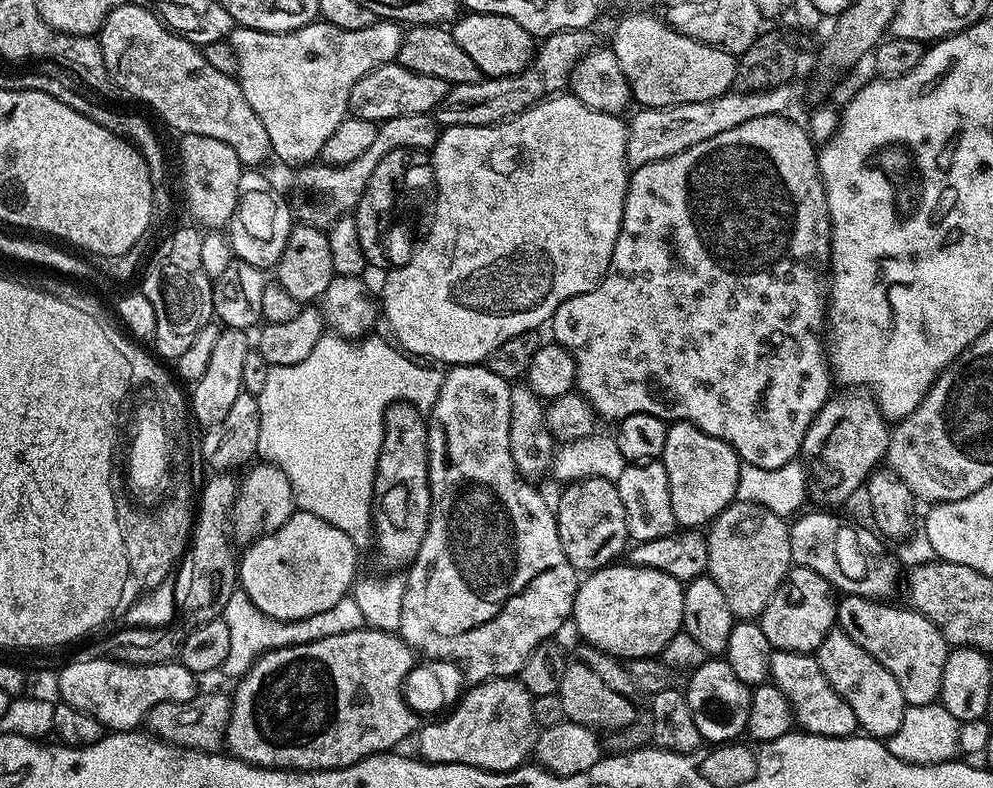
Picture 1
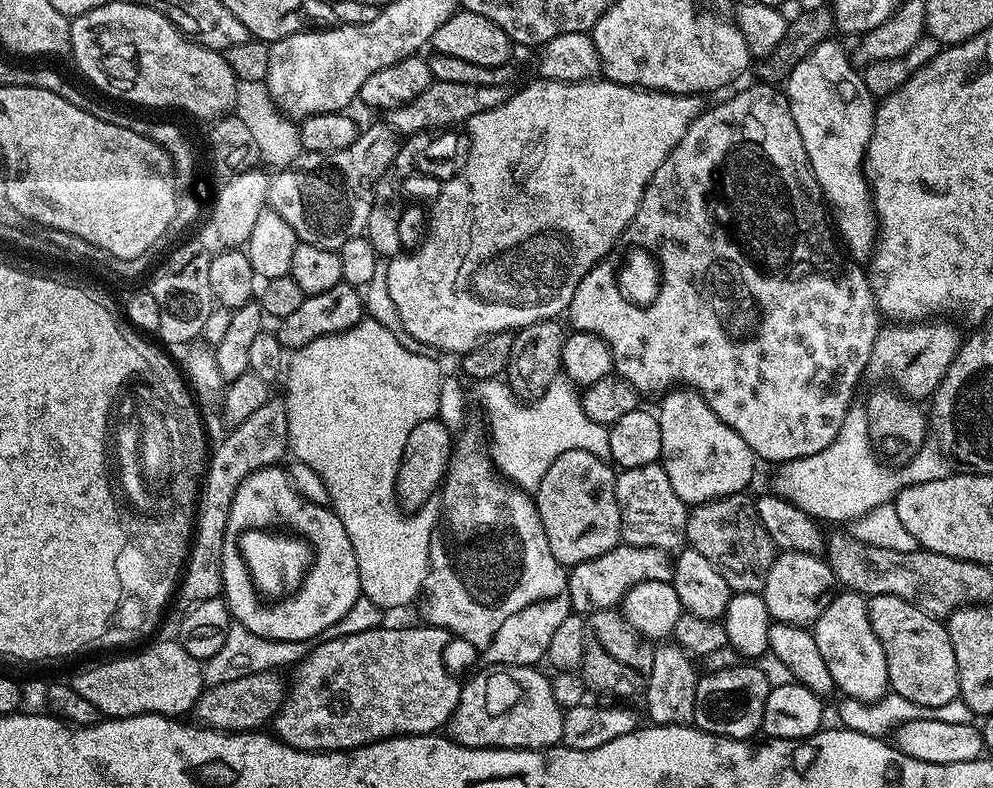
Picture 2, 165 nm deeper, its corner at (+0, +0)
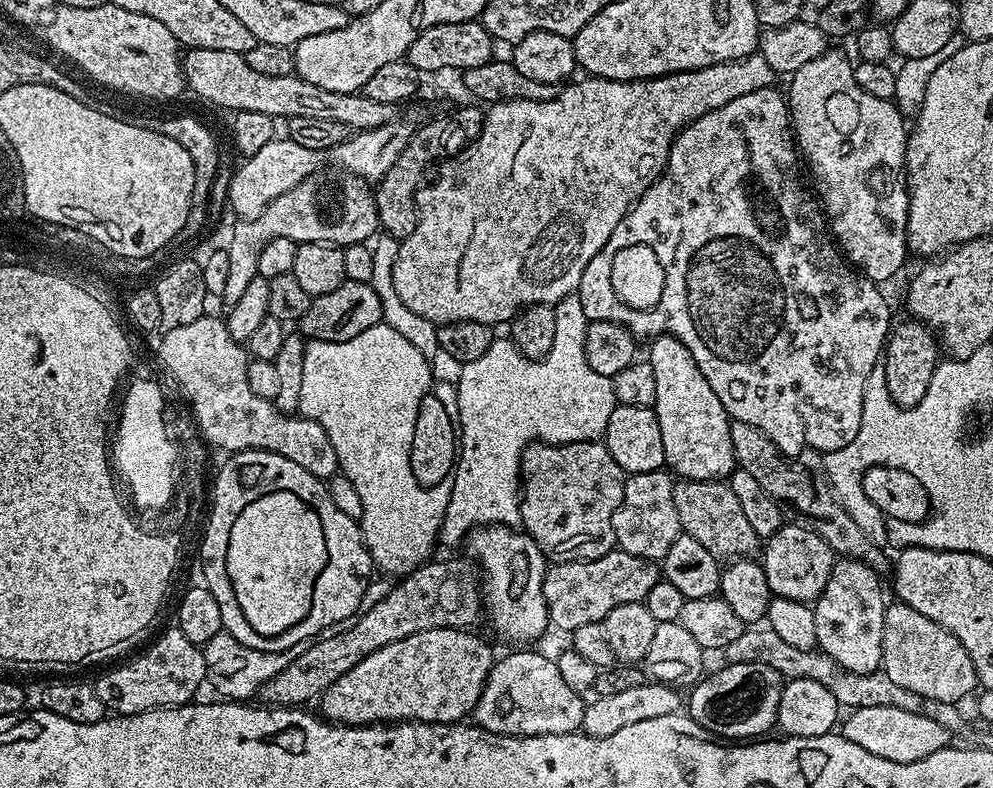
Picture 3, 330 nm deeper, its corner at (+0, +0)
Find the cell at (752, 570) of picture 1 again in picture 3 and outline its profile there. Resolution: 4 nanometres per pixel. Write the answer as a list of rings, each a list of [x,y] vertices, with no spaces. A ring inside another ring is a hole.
[[[677,479],[672,485],[674,490],[674,506],[678,510],[678,522],[680,523],[683,535],[690,538],[698,538],[710,554],[714,554],[716,559],[721,562],[731,562],[741,558],[748,558],[753,555],[752,551],[759,549],[762,544],[762,538],[750,526],[746,519],[746,514],[742,511],[741,504],[738,503],[738,497],[734,490],[727,483],[718,480],[682,480]]]

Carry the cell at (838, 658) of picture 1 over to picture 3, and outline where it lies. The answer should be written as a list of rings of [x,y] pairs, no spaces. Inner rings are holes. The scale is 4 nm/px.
[[[840,558],[830,570],[830,578],[826,582],[826,590],[814,602],[814,634],[816,648],[830,654],[838,666],[846,666],[846,670],[854,670],[854,674],[870,674],[882,668],[882,630],[884,629],[884,588],[880,585],[881,577],[862,560]]]

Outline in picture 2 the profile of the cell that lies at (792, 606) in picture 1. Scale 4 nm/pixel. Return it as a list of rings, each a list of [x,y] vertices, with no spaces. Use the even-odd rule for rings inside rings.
[[[780,552],[770,566],[770,574],[766,574],[762,595],[766,610],[775,623],[808,628],[815,624],[822,610],[830,606],[836,587],[836,575],[832,573],[827,559],[801,552]]]

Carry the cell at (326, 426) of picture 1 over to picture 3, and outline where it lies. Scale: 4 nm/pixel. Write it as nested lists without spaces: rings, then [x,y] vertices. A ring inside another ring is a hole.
[[[385,322],[370,326],[370,330],[362,330],[362,334],[358,334],[358,338],[350,338],[346,342],[308,340],[304,349],[306,350],[306,359],[302,366],[302,398],[298,409],[299,415],[303,416],[305,420],[316,420],[322,426],[322,430],[326,430],[326,434],[330,438],[330,446],[334,446],[339,471],[346,478],[350,478],[350,482],[354,482],[354,490],[358,490],[358,498],[362,498],[362,518],[358,523],[364,545],[368,547],[368,552],[372,556],[373,565],[379,571],[381,568],[384,571],[381,573],[387,574],[389,577],[403,578],[409,572],[419,568],[433,555],[433,553],[431,554],[432,547],[438,544],[440,528],[444,525],[446,506],[450,502],[450,494],[452,493],[451,483],[445,482],[425,486],[421,481],[414,478],[414,474],[410,470],[410,446],[414,442],[414,426],[418,422],[420,399],[429,395],[431,389],[428,387],[432,384],[432,364],[428,358],[419,352],[413,342],[408,342],[402,334],[398,334],[398,331],[392,329]]]

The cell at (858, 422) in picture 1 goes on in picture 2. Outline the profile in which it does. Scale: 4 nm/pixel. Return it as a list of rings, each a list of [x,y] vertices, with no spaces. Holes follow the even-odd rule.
[[[896,322],[881,327],[874,338],[874,350],[870,350],[868,372],[889,376],[895,391],[913,402],[927,401],[942,382],[950,362],[960,351],[962,336],[948,322]]]

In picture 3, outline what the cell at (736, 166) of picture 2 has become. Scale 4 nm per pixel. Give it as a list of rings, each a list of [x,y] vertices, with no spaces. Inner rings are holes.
[[[771,87],[754,90],[754,94],[742,94],[742,98],[734,98],[734,102],[726,102],[726,106],[691,120],[685,128],[676,133],[676,139],[672,141],[672,148],[668,151],[664,170],[656,177],[656,181],[660,183],[660,190],[654,190],[654,198],[640,200],[642,208],[638,210],[636,216],[662,218],[662,220],[666,218],[672,224],[682,224],[682,240],[688,240],[688,252],[690,252],[688,256],[690,262],[694,262],[690,268],[662,268],[660,312],[630,314],[628,310],[624,310],[620,306],[620,296],[616,294],[612,280],[614,268],[586,266],[586,270],[582,270],[578,295],[582,302],[582,310],[586,310],[589,321],[605,320],[624,324],[637,338],[643,336],[655,338],[665,334],[678,338],[678,342],[682,342],[682,346],[690,350],[694,362],[698,362],[698,370],[706,374],[710,390],[718,394],[718,402],[722,402],[729,417],[738,422],[746,422],[746,426],[754,426],[763,436],[770,438],[770,442],[774,442],[778,452],[784,453],[789,458],[796,458],[801,455],[800,451],[804,447],[817,448],[817,453],[823,454],[854,442],[858,426],[862,426],[862,402],[866,378],[870,378],[872,371],[881,363],[884,345],[890,335],[894,319],[892,320],[892,312],[888,309],[887,298],[880,293],[881,285],[868,280],[848,263],[830,235],[826,217],[817,197],[811,191],[808,193],[804,189],[804,184],[800,181],[801,165],[798,163],[798,149],[790,127],[788,101],[776,91],[775,87]]]

